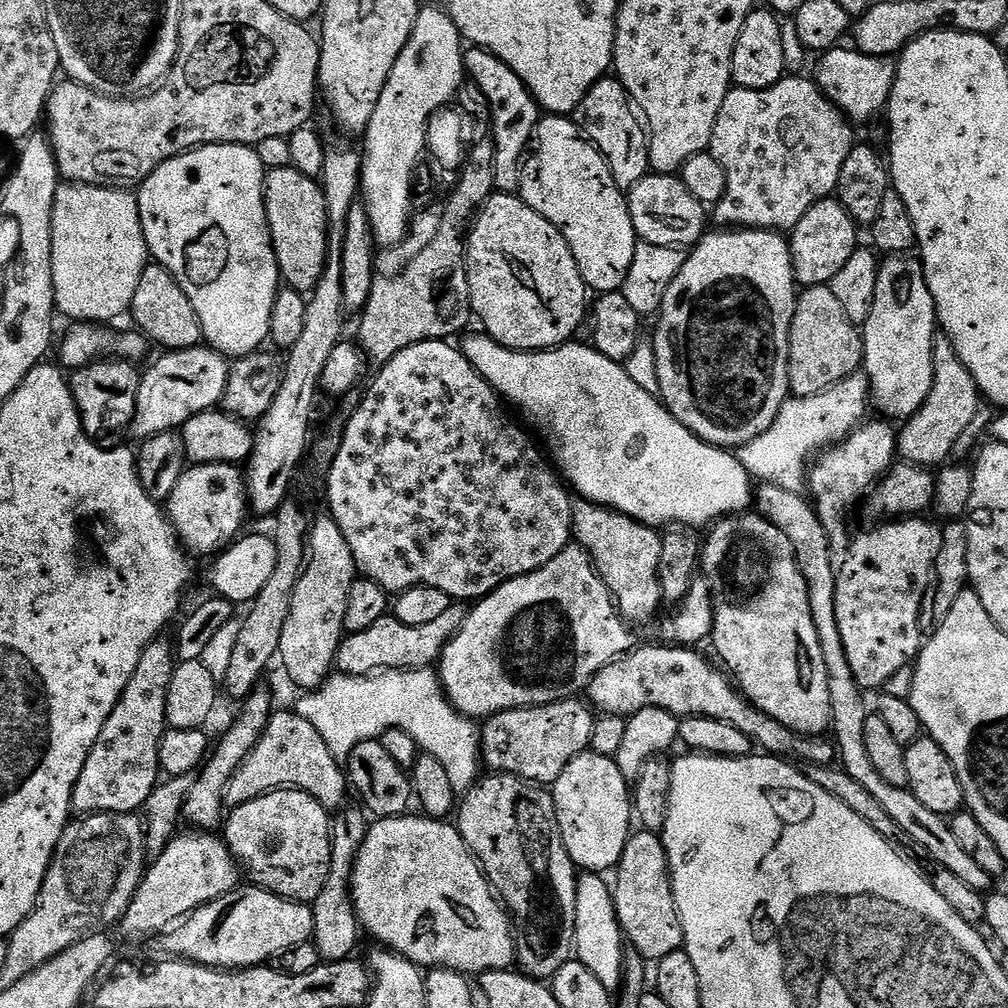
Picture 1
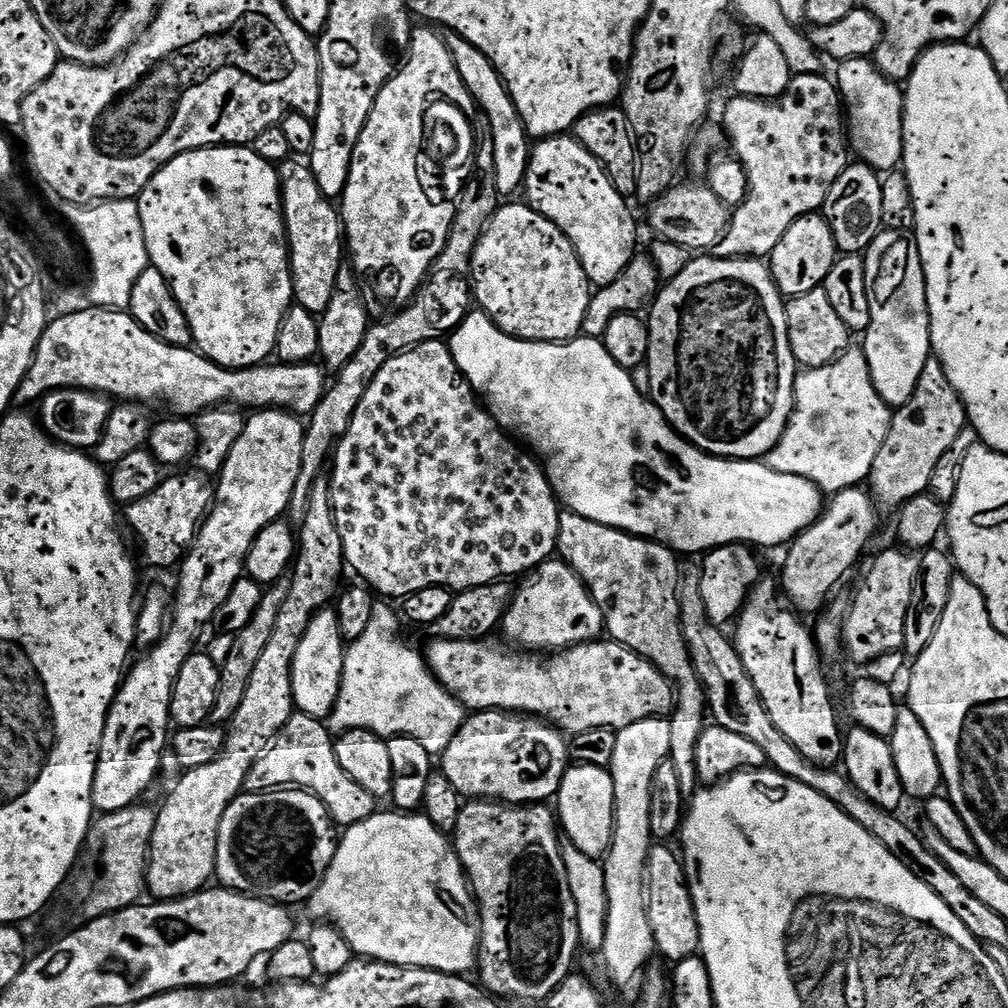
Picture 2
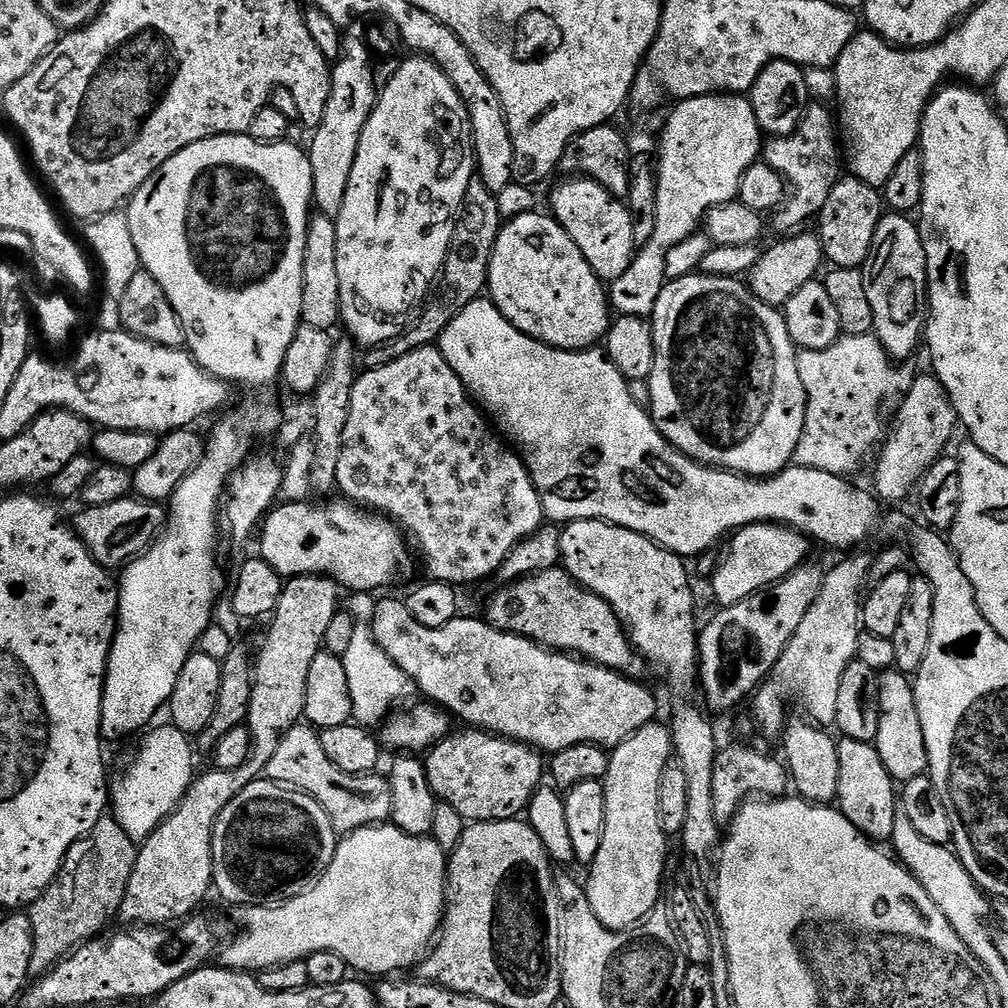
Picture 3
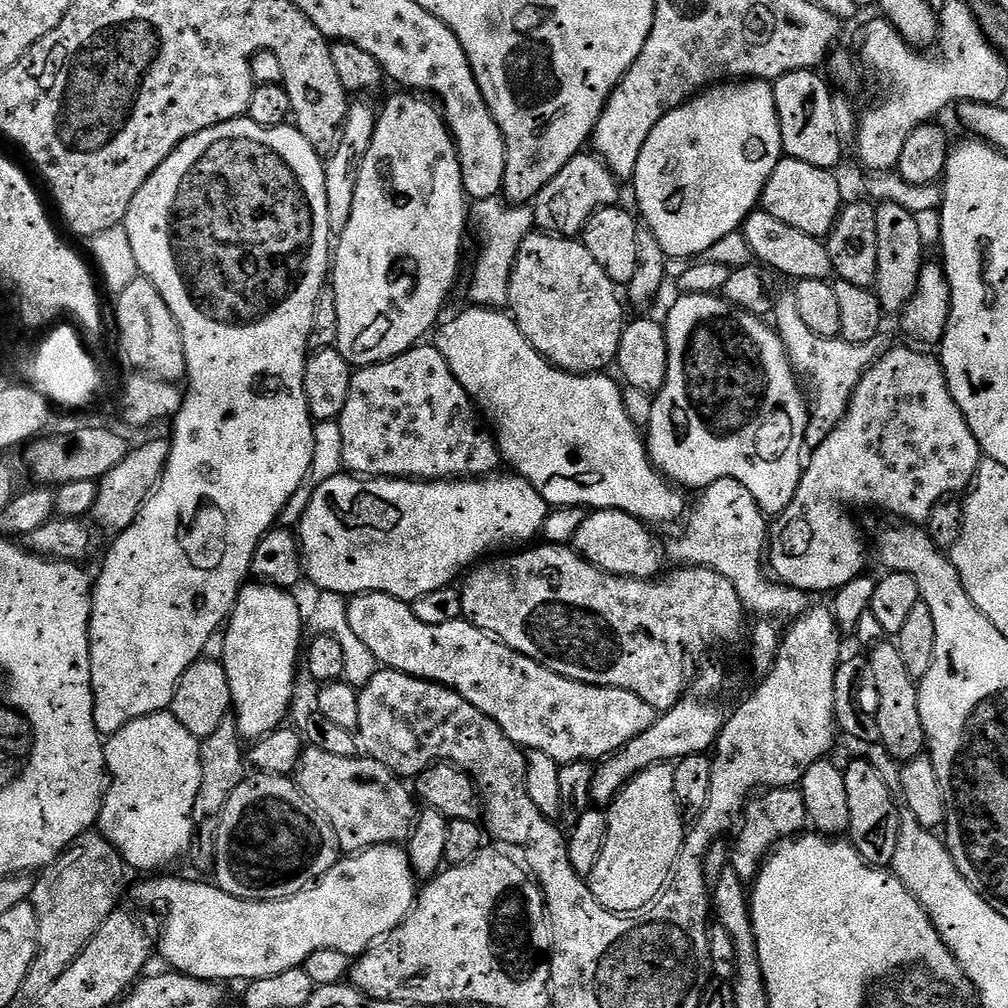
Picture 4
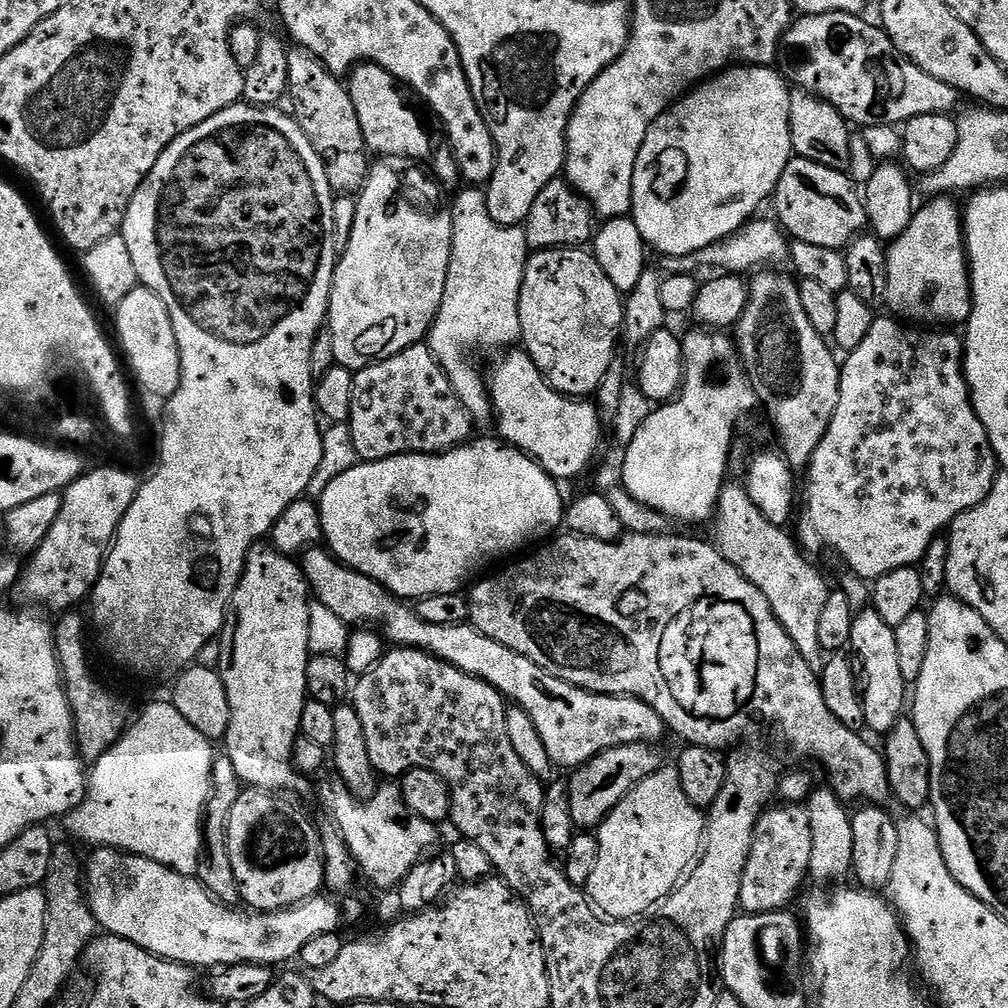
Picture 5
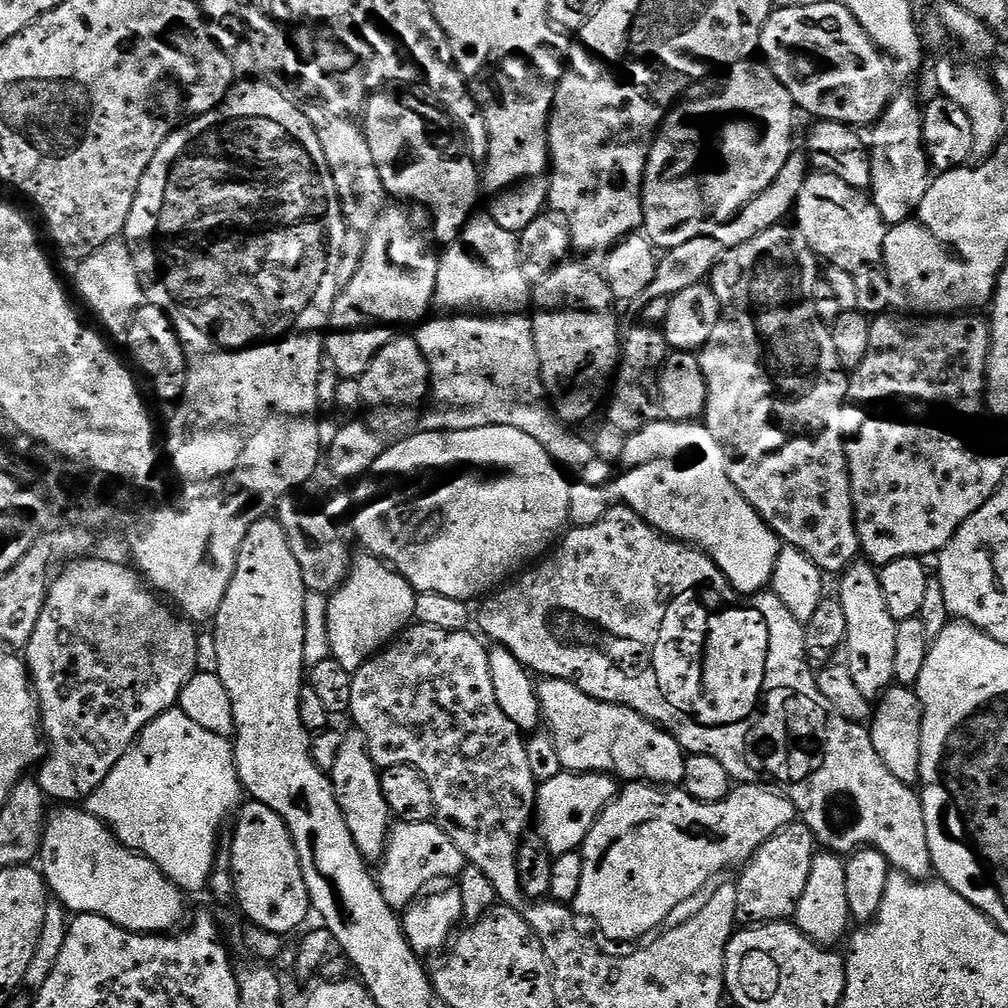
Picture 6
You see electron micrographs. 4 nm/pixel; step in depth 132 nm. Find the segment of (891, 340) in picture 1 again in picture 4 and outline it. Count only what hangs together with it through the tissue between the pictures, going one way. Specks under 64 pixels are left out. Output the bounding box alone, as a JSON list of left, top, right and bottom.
[874,200,924,314]

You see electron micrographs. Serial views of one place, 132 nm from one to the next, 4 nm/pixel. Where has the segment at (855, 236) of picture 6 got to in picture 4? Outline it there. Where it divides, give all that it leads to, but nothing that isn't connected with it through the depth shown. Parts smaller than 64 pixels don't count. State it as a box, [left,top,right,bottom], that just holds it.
[763,158,842,237]

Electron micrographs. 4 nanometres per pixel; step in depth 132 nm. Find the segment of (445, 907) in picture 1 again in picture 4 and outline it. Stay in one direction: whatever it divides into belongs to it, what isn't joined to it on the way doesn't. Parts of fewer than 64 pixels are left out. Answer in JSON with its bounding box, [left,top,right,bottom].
[136,844,418,982]

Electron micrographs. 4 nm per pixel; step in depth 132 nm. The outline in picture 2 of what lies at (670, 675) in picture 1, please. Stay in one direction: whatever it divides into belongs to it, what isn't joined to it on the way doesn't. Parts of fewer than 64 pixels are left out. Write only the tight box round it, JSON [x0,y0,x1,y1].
[426,638,674,737]

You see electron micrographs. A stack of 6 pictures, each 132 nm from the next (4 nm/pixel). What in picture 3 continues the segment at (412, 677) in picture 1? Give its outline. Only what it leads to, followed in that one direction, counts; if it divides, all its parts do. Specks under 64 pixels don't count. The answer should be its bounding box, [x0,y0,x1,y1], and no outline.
[342,592,418,730]

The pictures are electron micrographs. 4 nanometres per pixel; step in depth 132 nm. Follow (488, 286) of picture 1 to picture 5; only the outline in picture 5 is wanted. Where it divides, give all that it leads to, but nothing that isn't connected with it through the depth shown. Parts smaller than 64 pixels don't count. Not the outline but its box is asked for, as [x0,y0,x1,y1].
[518,248,625,398]

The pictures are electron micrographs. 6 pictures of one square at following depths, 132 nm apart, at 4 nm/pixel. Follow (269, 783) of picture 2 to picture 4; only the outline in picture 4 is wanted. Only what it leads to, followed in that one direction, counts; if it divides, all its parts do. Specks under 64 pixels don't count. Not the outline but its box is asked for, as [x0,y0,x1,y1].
[294,747,418,853]

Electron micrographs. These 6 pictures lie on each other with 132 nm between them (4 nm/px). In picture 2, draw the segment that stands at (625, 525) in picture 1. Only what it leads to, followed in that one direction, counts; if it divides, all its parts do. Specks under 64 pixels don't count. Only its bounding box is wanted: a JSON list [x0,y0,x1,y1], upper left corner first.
[559,510,708,798]

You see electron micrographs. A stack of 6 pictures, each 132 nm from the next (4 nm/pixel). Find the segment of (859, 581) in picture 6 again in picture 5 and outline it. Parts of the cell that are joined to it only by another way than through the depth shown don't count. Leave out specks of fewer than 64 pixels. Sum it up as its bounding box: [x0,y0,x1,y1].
[851,610,906,734]

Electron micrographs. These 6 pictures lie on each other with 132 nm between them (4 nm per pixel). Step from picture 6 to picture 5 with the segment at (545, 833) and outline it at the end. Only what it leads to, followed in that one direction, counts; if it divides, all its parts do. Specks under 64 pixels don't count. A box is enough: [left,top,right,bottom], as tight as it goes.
[568,744,662,829]

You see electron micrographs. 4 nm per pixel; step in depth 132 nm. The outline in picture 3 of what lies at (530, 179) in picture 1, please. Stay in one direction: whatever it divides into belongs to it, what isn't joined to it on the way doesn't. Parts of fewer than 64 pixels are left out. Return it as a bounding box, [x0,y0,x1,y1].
[551,178,638,282]

